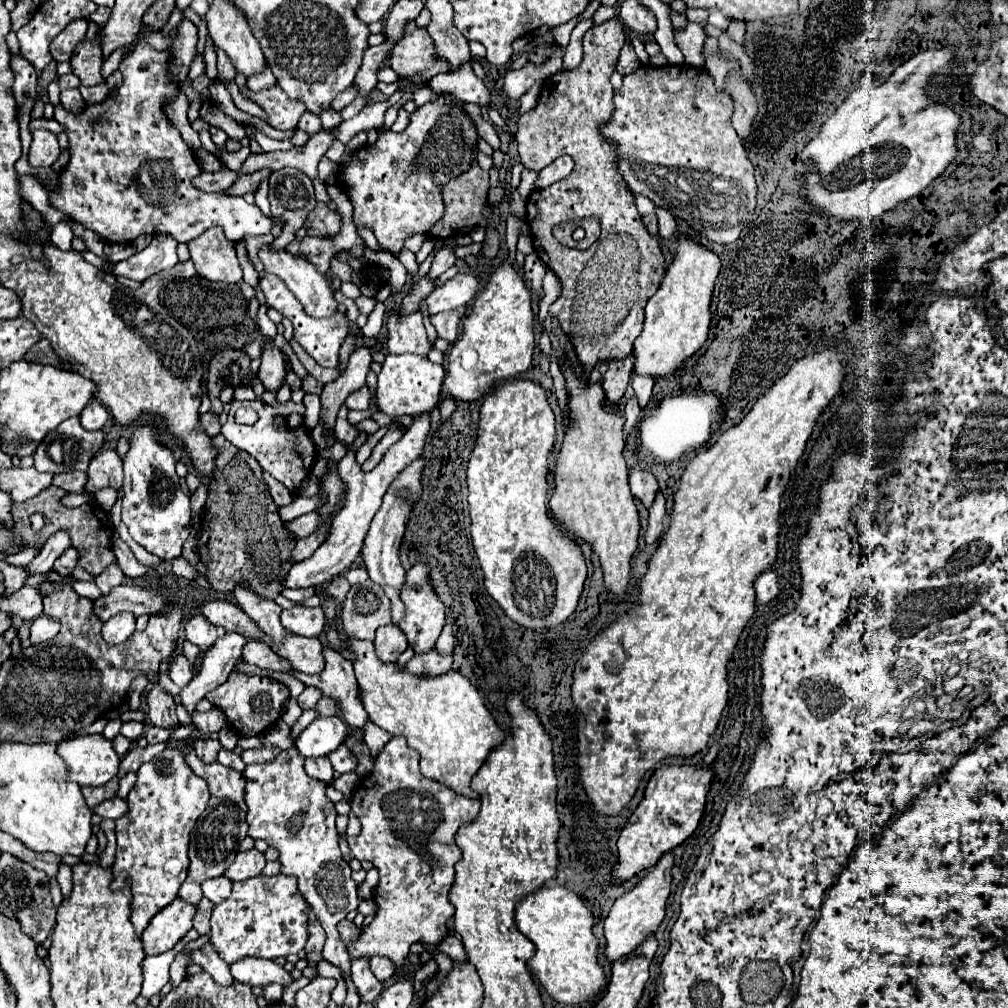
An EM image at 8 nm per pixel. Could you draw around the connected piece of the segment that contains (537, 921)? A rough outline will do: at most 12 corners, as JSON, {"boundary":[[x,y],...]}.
{"boundary":[[563,886],[515,910],[527,964],[563,1004],[607,986],[593,914]]}

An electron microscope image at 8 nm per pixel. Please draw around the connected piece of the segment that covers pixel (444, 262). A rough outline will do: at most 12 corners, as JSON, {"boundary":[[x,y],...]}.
{"boundary":[[445,240],[431,264],[429,276],[437,278],[455,264],[457,240]]}

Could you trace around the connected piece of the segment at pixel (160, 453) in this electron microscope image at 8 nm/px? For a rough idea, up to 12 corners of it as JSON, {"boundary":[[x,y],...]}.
{"boundary":[[133,426],[123,522],[137,544],[179,558],[191,530],[173,450]]}

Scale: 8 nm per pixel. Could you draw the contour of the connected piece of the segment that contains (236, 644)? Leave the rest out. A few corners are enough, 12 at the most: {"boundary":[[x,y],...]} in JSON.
{"boundary":[[227,632],[179,692],[191,718],[199,700],[229,678],[245,636]]}

